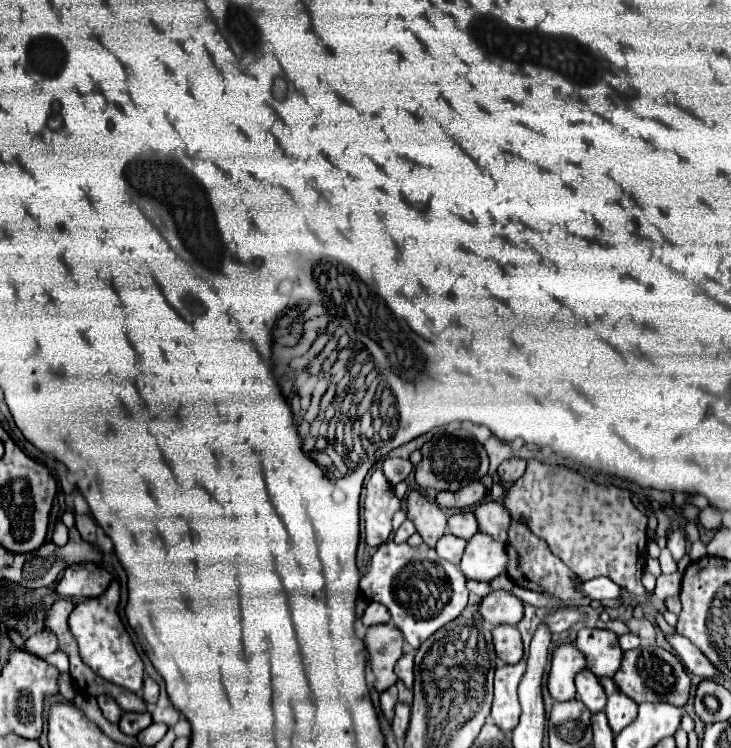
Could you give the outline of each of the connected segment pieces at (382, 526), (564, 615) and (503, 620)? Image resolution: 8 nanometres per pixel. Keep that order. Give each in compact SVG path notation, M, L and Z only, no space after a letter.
M378 466L366 486L364 498L364 522L366 522L366 542L368 546L380 546L388 540L392 532L392 516L402 508L394 494L394 488L384 478Z
M558 608L552 614L548 614L542 620L542 624L546 624L546 628L550 628L552 634L558 634L558 632L568 630L574 622L578 622L582 618L584 618L584 612L578 608Z
M494 590L480 602L480 616L488 624L518 624L524 616L522 600L512 592Z

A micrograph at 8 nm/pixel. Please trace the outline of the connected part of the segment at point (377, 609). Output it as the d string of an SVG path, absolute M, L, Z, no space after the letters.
M370 602L364 616L362 616L362 622L364 626L372 626L372 624L384 624L384 622L390 622L390 612L384 604L378 604L378 602Z

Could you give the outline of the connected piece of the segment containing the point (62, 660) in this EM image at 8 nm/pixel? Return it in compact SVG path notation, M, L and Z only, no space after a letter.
M54 652L54 654L48 654L48 656L44 656L42 660L46 660L48 664L52 664L52 666L56 666L60 672L68 672L68 656L64 654L64 652Z

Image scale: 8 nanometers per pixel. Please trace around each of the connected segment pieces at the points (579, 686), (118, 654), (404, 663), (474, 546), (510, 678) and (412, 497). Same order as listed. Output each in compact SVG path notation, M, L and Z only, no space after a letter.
M582 670L576 676L576 698L582 700L590 712L600 712L604 708L606 694L590 670Z
M114 580L102 596L88 598L88 600L82 600L80 604L76 604L76 608L72 610L72 614L68 618L68 626L70 626L74 640L78 642L78 652L86 666L90 666L98 676L102 676L104 680L108 680L116 686L122 686L130 692L140 692L144 664L116 612L118 600L120 600L120 584Z
M404 654L402 660L398 660L396 664L396 676L406 684L406 688L412 688L412 682L414 682L412 666L414 666L414 658L410 654Z
M474 534L458 566L466 580L488 582L500 574L506 574L506 564L508 556L502 542L496 542L486 534Z
M518 662L514 666L500 666L494 676L494 702L492 718L502 732L510 732L518 724L520 702L518 702L518 684L524 674L526 664Z
M412 490L406 500L406 514L408 514L408 520L414 522L424 544L434 548L436 540L440 540L442 534L446 532L444 510L438 504L428 502L418 490Z

